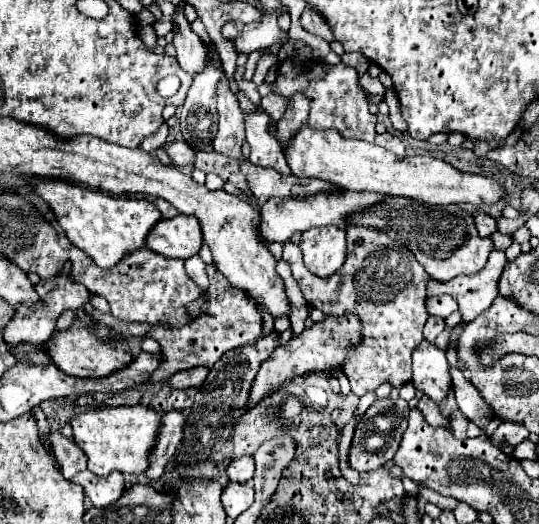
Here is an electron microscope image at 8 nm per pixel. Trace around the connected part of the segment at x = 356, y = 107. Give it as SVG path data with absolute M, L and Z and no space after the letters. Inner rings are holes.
M294 59L282 61L280 67L278 67L276 83L272 85L272 93L280 93L282 97L290 99L296 91L304 93L310 101L308 125L312 129L338 129L338 133L344 139L362 139L362 141L380 145L380 147L392 151L394 155L398 155L398 157L406 155L406 149L404 149L404 143L402 143L400 137L390 135L390 133L378 135L374 131L376 115L372 115L368 111L368 93L360 87L356 69L352 69L344 63L330 65L330 63L316 61L316 59L310 59L310 61L304 61L304 63L294 61Z

